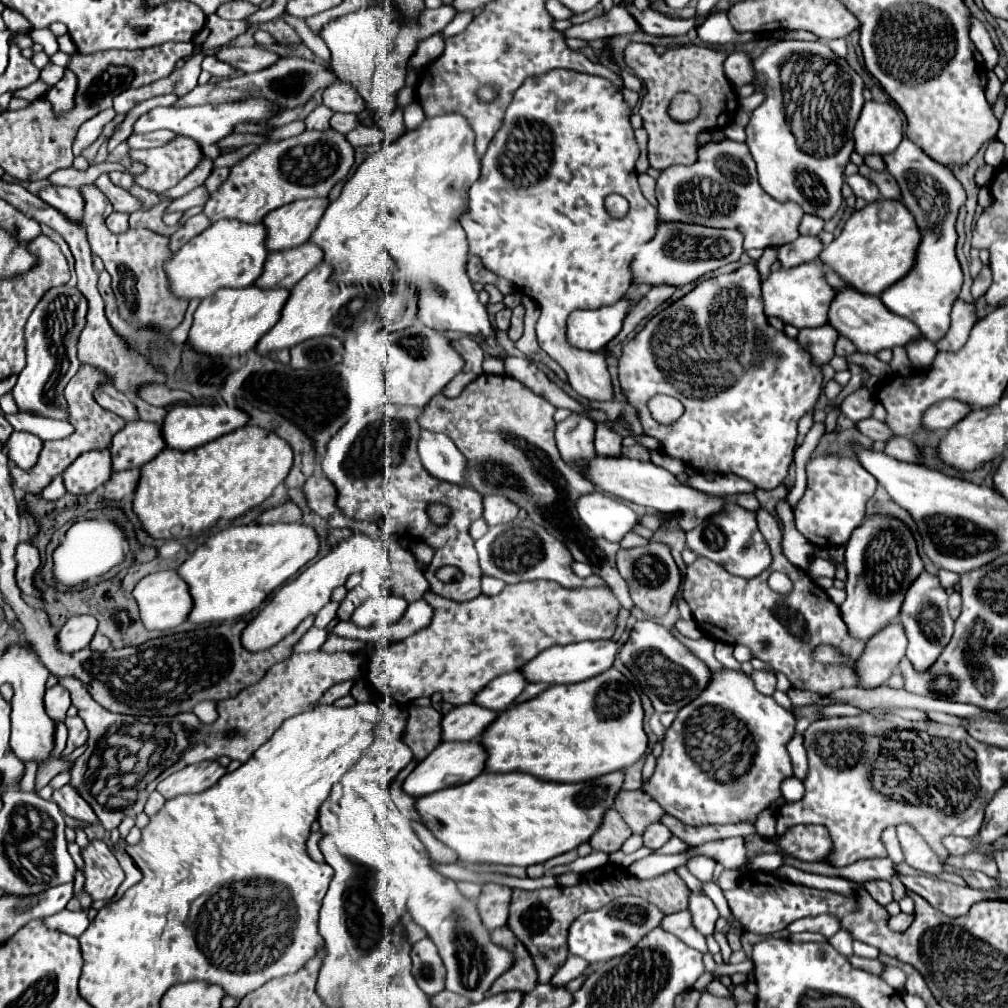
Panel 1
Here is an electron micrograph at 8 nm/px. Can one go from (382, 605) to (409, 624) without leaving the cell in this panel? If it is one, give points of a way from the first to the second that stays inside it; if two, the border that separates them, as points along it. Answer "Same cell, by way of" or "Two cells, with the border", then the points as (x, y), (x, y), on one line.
Two cells, with the border (350, 621), (355, 626), (364, 629), (391, 626), (391, 624), (395, 624), (395, 622), (401, 619), (405, 610), (407, 610), (408, 603)

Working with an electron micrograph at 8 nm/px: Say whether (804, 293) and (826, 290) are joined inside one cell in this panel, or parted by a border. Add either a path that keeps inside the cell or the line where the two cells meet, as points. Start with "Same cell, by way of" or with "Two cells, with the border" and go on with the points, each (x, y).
Same cell, by way of (824, 293)

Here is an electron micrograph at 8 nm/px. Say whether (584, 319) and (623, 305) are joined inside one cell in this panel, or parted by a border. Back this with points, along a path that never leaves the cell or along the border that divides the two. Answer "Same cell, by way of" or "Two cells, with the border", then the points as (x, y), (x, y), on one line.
Same cell, by way of (603, 330)

